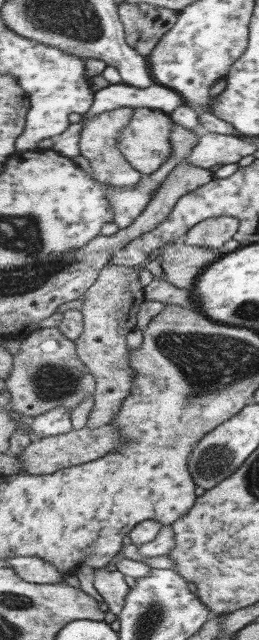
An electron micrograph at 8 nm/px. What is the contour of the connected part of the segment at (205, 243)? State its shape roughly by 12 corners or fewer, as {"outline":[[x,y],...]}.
{"outline":[[208,218],[190,227],[178,241],[216,248],[231,239],[238,219]]}

